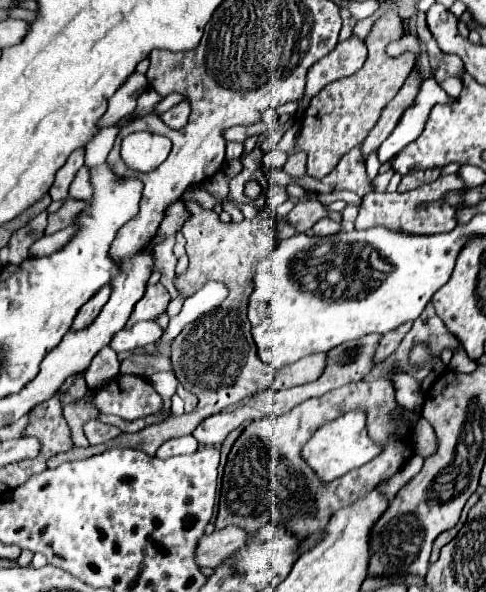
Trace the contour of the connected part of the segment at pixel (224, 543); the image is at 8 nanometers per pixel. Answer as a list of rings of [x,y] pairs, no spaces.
[[[226,526],[222,530],[214,530],[212,534],[202,536],[198,540],[194,560],[200,568],[216,568],[218,564],[222,564],[222,560],[226,560],[226,556],[232,556],[238,548],[242,548],[246,540],[248,534],[238,526]]]

